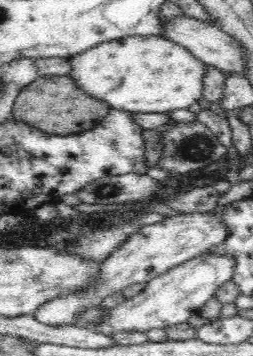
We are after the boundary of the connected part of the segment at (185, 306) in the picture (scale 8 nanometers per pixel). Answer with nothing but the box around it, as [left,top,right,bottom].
[89,253,235,336]

